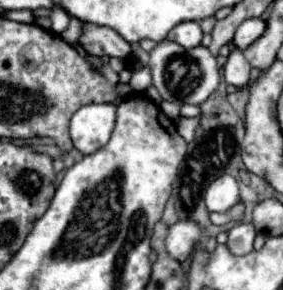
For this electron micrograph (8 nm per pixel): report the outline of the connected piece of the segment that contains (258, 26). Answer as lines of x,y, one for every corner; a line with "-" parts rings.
247,19
237,27
237,33
233,37
235,47
245,49
249,47
249,43
253,43
253,39
259,39
265,31
265,21
263,19

